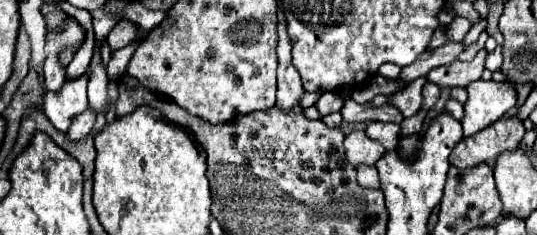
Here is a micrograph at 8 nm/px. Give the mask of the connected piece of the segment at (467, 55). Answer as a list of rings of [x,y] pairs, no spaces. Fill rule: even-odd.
[[[484,31],[480,37],[478,37],[478,41],[476,43],[472,43],[472,45],[468,45],[456,59],[458,61],[470,61],[474,59],[474,55],[480,51],[480,49],[484,49],[484,43],[486,43],[486,39],[488,39],[488,33]]]

